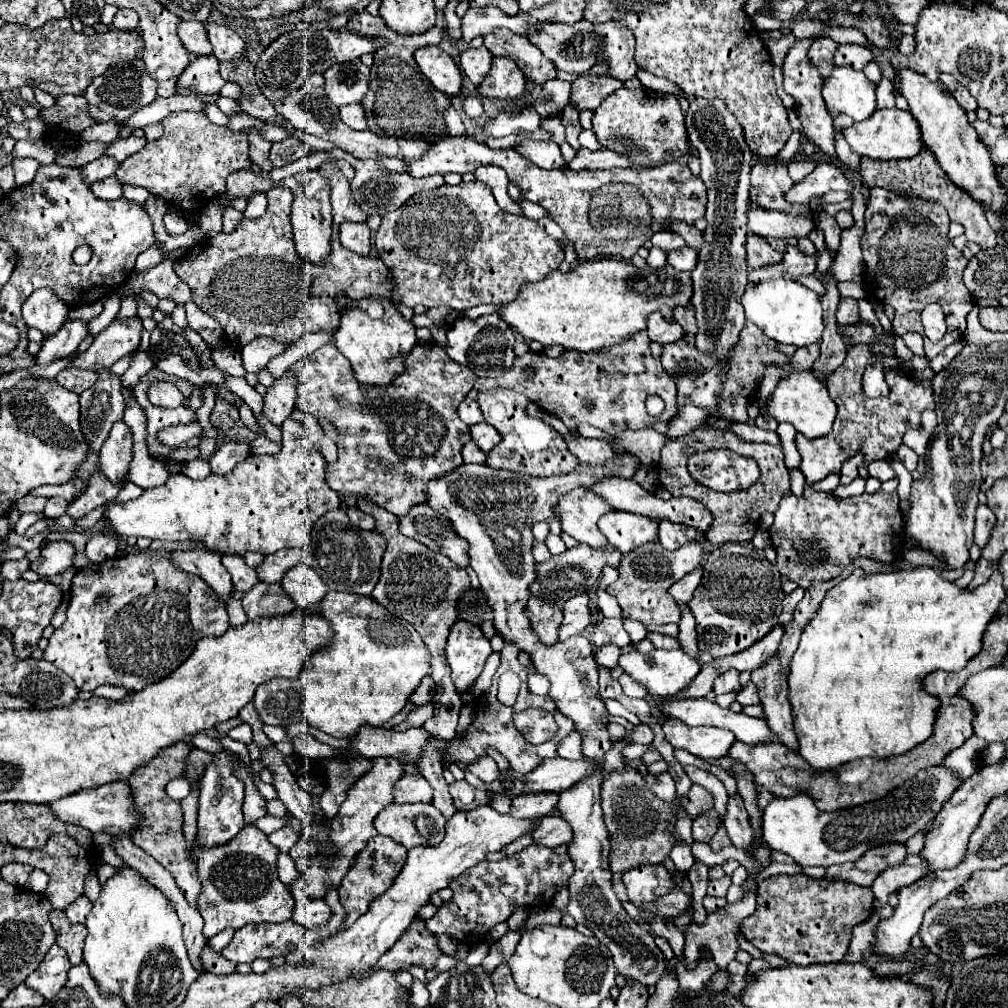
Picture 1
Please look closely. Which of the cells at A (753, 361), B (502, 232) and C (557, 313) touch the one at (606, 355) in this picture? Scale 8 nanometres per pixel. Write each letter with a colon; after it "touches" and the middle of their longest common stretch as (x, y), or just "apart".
A: touches (672, 380)
B: apart
C: touches (606, 347)

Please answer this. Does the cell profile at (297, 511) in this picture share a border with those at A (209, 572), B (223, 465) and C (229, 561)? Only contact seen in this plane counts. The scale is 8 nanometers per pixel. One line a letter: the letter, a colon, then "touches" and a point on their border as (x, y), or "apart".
A: touches (214, 551)
B: touches (232, 469)
C: touches (233, 553)

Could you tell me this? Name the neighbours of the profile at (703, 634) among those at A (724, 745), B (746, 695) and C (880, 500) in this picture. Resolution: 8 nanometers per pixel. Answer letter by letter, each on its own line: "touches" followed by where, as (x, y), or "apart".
A: apart
B: apart
C: touches (778, 570)

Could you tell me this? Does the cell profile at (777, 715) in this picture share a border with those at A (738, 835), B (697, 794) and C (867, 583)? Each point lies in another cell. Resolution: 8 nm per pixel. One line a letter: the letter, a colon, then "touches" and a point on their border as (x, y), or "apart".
A: apart
B: apart
C: touches (791, 709)

